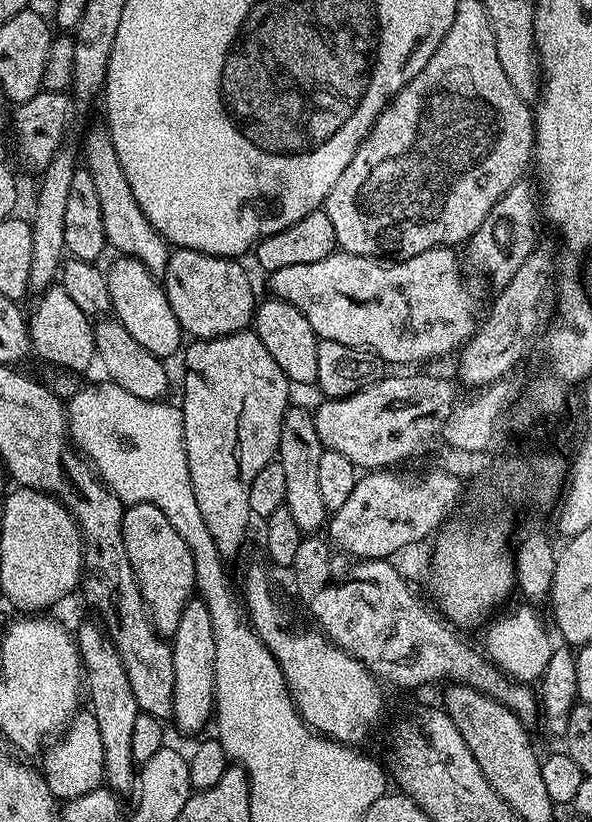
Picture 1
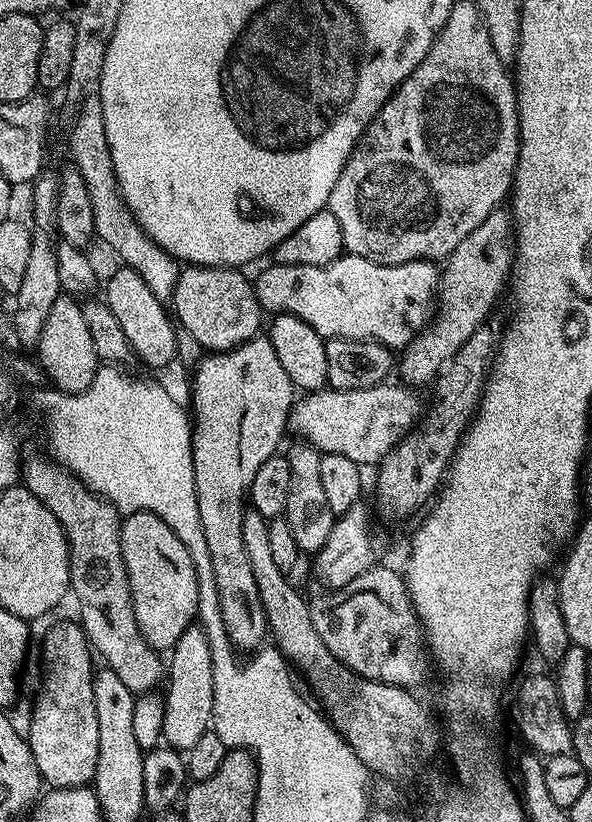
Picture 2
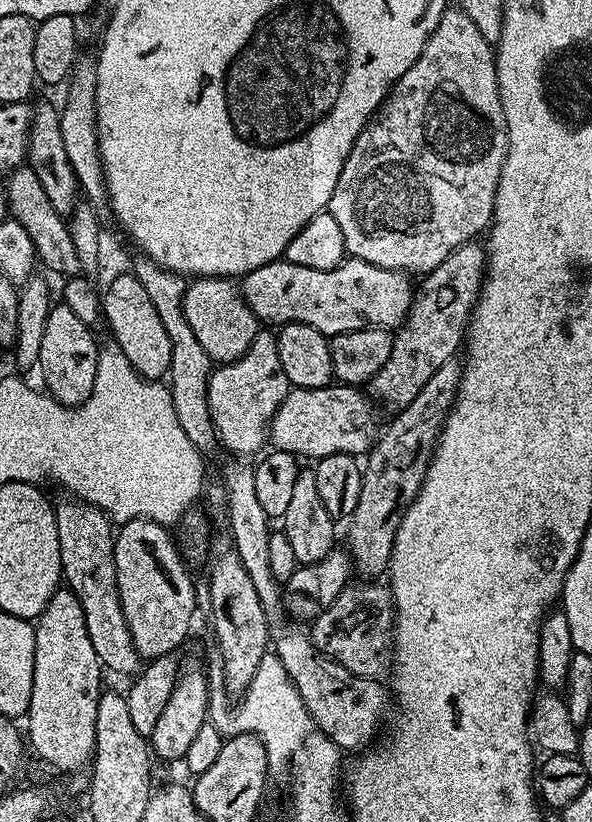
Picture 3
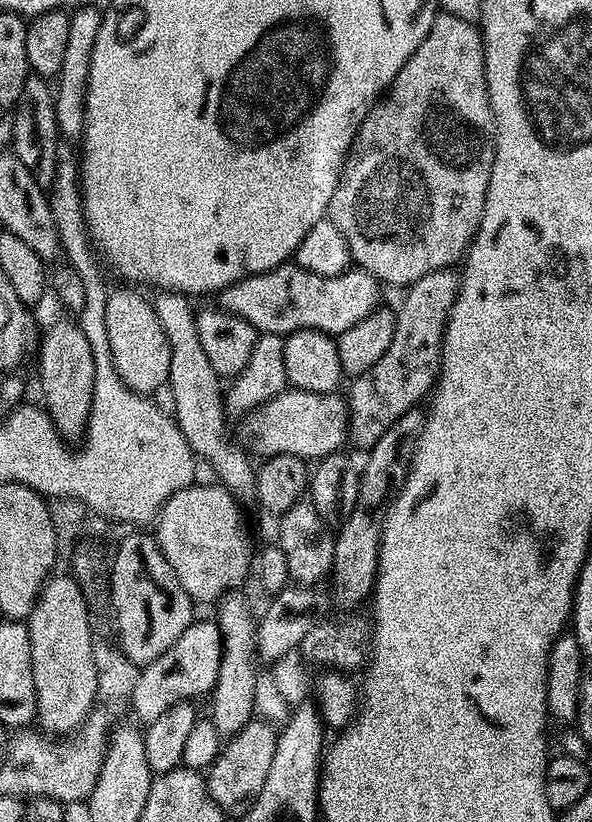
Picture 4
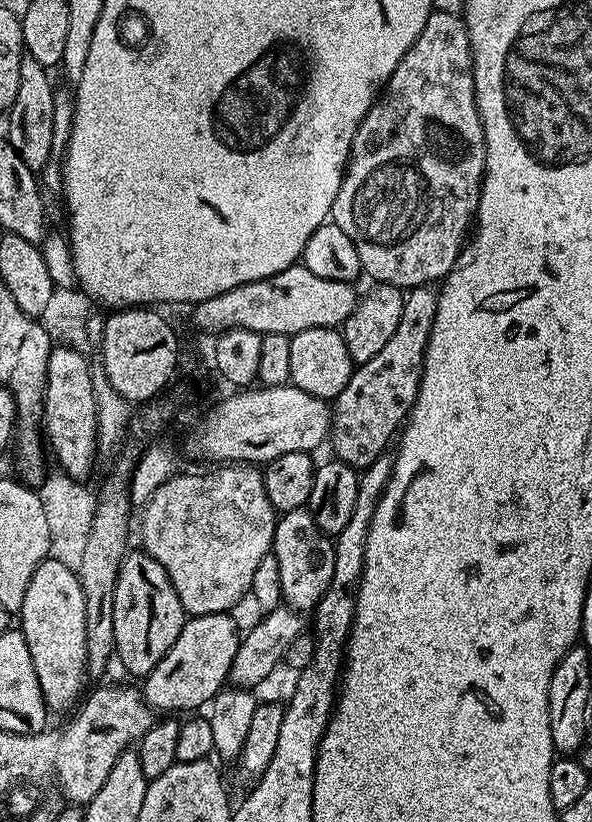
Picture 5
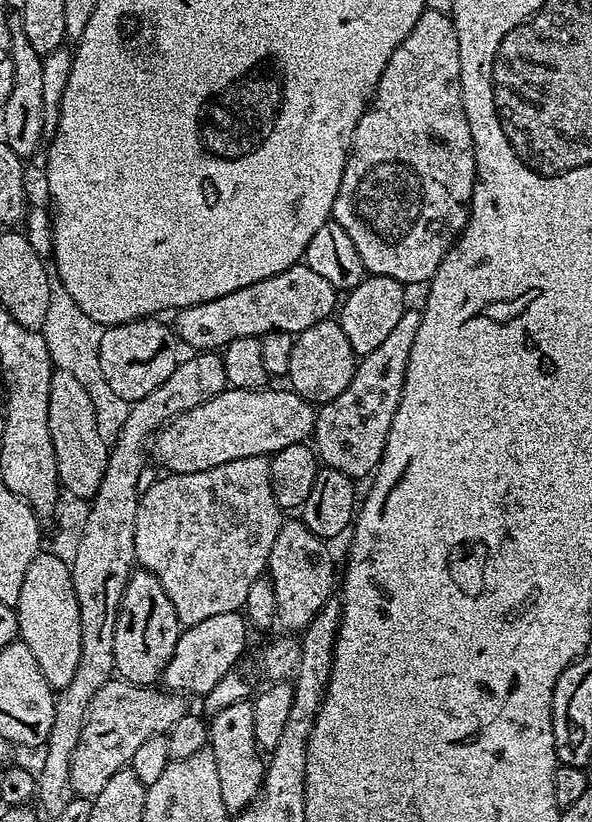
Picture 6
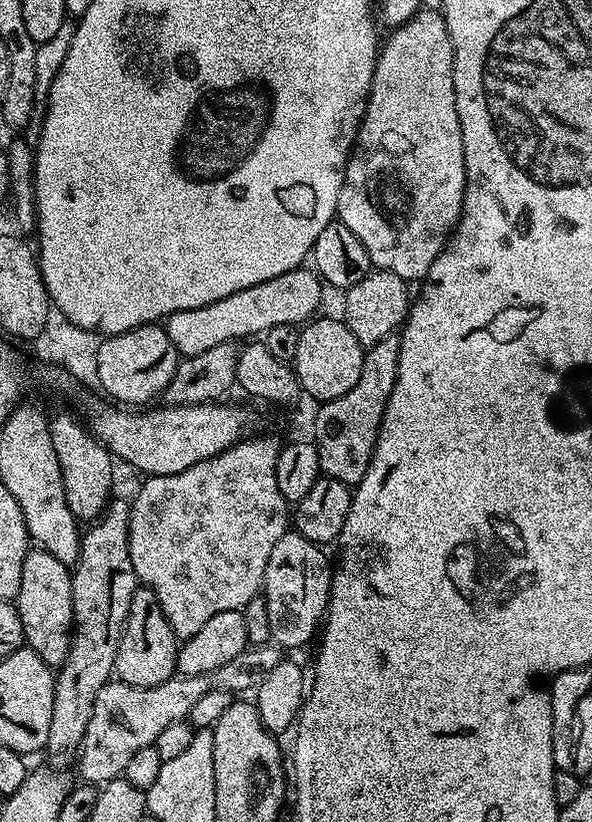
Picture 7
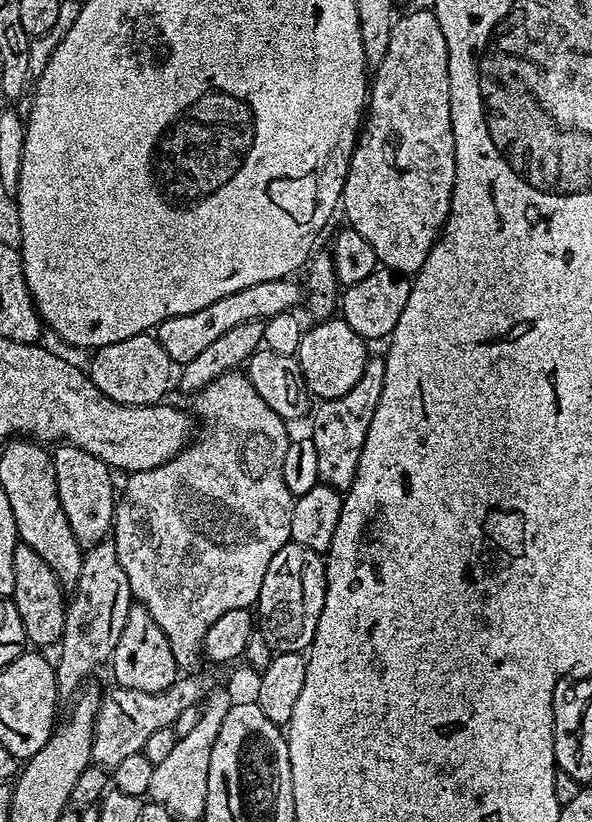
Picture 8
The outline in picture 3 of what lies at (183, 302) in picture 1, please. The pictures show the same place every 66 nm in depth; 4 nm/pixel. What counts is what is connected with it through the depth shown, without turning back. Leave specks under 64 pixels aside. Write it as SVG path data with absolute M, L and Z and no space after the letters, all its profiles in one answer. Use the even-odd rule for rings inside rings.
M202 276L188 284L184 295L186 322L198 338L202 350L217 365L229 364L252 348L254 338L262 331L262 325L246 306L243 294L240 293L237 281L223 276Z

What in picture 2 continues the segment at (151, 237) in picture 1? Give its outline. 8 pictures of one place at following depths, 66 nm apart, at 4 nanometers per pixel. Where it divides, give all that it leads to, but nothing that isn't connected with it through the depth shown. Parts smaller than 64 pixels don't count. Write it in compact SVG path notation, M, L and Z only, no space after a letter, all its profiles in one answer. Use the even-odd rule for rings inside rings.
M93 94L84 99L78 108L76 119L70 124L72 133L68 136L68 152L72 155L71 163L86 181L86 190L90 193L90 203L94 205L94 226L96 236L106 247L112 248L119 263L134 270L146 281L147 288L154 293L154 298L171 301L178 286L182 267L181 261L175 260L154 238L150 238L138 226L134 214L124 205L124 196L120 192L120 183L114 170L110 154L110 142L106 142L106 118L102 118L102 102L99 95Z

